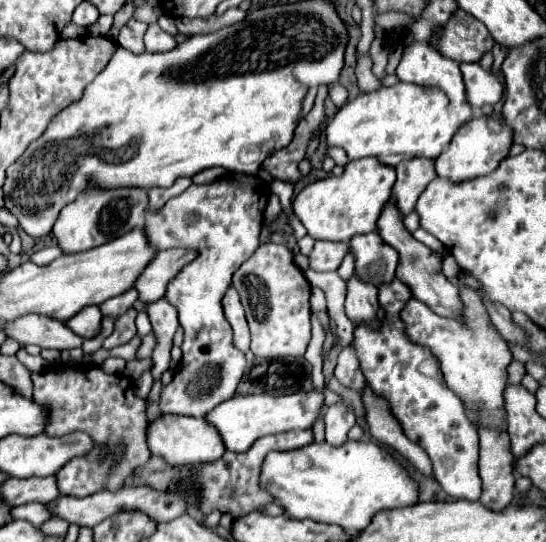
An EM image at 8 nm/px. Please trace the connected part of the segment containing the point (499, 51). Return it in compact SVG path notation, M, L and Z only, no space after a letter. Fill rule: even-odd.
M496 43L492 49L494 56L494 62L492 65L493 73L497 76L501 72L501 65L504 59L506 58L507 48Z

